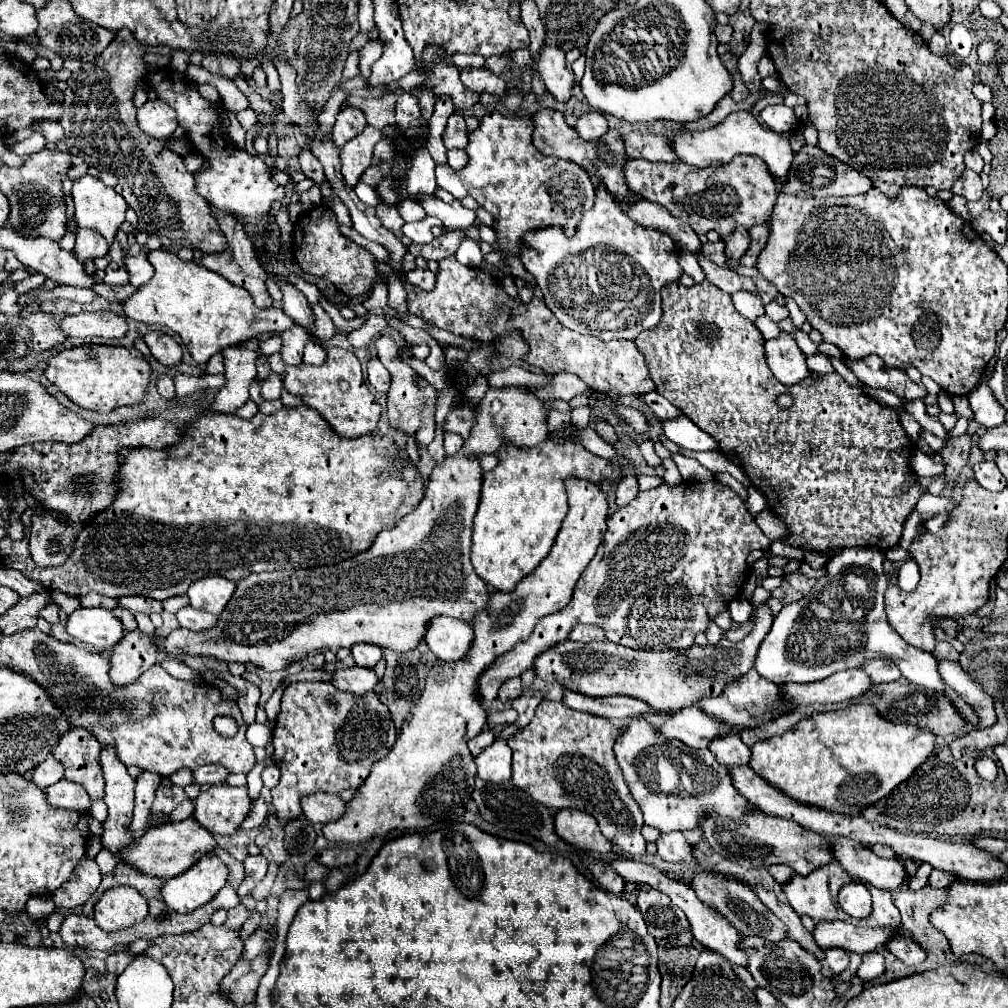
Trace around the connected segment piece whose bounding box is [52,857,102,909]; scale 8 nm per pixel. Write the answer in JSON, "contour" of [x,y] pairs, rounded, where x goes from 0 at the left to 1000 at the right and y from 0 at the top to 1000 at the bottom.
{"contour":[[[85,850],[69,868],[69,872],[62,876],[58,884],[54,884],[52,892],[60,902],[75,902],[93,888],[93,884],[99,880],[99,874],[101,868],[95,854],[91,850]]]}

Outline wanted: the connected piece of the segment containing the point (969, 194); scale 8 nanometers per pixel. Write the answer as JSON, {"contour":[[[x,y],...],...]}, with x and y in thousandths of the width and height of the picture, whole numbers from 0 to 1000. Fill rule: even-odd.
{"contour":[[[958,168],[954,174],[952,174],[952,178],[946,182],[946,186],[944,186],[944,191],[946,193],[954,193],[954,195],[958,195],[960,199],[970,199],[972,195],[974,195],[974,180],[972,180],[972,174],[970,172],[966,172],[966,170],[962,170],[962,168]]]}

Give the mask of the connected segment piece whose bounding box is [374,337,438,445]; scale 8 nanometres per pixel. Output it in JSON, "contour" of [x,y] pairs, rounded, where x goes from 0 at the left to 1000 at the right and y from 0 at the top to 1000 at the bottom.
{"contour":[[[375,334],[371,338],[373,346],[375,346],[375,356],[379,358],[379,362],[385,366],[387,374],[389,374],[389,384],[383,390],[385,394],[385,418],[387,424],[391,426],[399,426],[405,434],[411,434],[415,438],[415,441],[425,441],[431,436],[431,410],[433,410],[433,396],[435,396],[435,386],[431,386],[421,374],[417,374],[409,364],[405,364],[403,360],[399,360],[395,356],[395,346],[393,340],[387,334]]]}

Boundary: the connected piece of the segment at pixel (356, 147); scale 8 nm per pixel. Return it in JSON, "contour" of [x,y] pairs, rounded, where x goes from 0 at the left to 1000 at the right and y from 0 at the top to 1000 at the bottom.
{"contour":[[[363,126],[359,132],[355,132],[351,138],[347,138],[337,148],[337,162],[339,162],[339,178],[345,186],[353,186],[357,174],[361,168],[367,166],[371,144],[379,138],[379,130],[373,126]]]}

